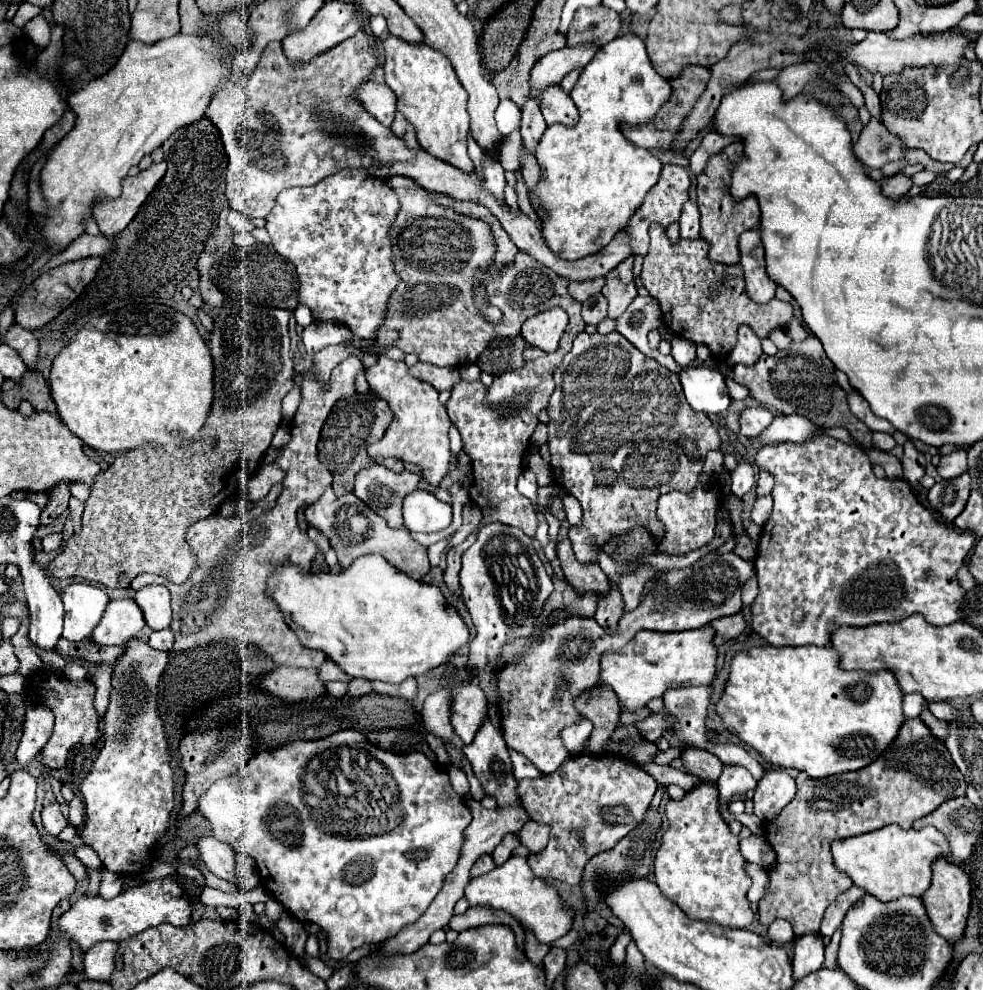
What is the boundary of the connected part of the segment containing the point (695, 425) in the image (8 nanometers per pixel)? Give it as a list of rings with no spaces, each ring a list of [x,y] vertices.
[[[617,331],[607,335],[579,333],[573,341],[573,349],[555,371],[555,385],[547,407],[549,465],[555,481],[559,481],[583,509],[581,525],[575,525],[569,531],[577,559],[587,565],[597,563],[597,551],[613,535],[627,533],[633,527],[645,527],[651,537],[661,537],[665,529],[661,529],[661,523],[655,517],[657,499],[669,491],[693,491],[699,483],[705,455],[723,445],[711,419],[705,413],[693,411],[685,401],[677,373],[671,373],[657,361],[645,357]]]

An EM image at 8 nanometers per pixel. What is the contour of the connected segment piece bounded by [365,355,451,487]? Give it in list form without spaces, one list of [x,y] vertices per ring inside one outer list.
[[[381,355],[377,365],[369,367],[365,375],[367,375],[369,387],[391,405],[395,415],[385,437],[379,443],[369,447],[369,455],[373,459],[393,457],[403,463],[413,463],[421,467],[425,481],[437,487],[439,481],[445,477],[445,473],[449,471],[449,461],[451,461],[451,449],[449,449],[451,421],[445,405],[437,397],[439,395],[437,389],[427,381],[415,379],[409,373],[409,367],[405,365],[405,361],[393,361],[385,355]]]

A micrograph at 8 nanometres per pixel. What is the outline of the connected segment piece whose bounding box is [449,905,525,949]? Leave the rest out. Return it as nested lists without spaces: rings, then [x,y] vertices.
[[[481,905],[477,907],[469,907],[463,915],[453,915],[449,921],[449,927],[459,931],[471,929],[471,927],[479,927],[479,925],[487,925],[487,923],[499,923],[499,925],[509,925],[513,927],[515,935],[517,935],[517,945],[523,949],[523,939],[525,939],[525,931],[519,925],[519,921],[515,917],[509,917],[509,913],[501,913],[501,911],[493,911],[493,909],[485,909]]]

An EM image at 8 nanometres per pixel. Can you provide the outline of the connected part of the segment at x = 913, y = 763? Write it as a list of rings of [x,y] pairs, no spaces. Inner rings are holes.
[[[907,719],[893,741],[893,745],[871,765],[849,771],[841,775],[831,775],[827,779],[809,779],[807,773],[797,775],[797,795],[795,799],[769,823],[765,823],[765,839],[773,847],[777,855],[777,867],[769,869],[769,889],[759,901],[759,923],[769,927],[775,919],[785,919],[791,923],[797,937],[813,933],[819,933],[819,925],[823,919],[825,909],[837,899],[839,893],[847,891],[853,881],[847,873],[841,873],[835,869],[835,863],[831,859],[831,841],[835,839],[847,839],[853,835],[863,835],[875,829],[881,829],[889,823],[897,823],[903,829],[911,829],[915,819],[921,819],[935,811],[943,801],[951,797],[965,795],[965,779],[961,771],[953,765],[949,751],[945,745],[935,739],[927,725],[921,719]]]

